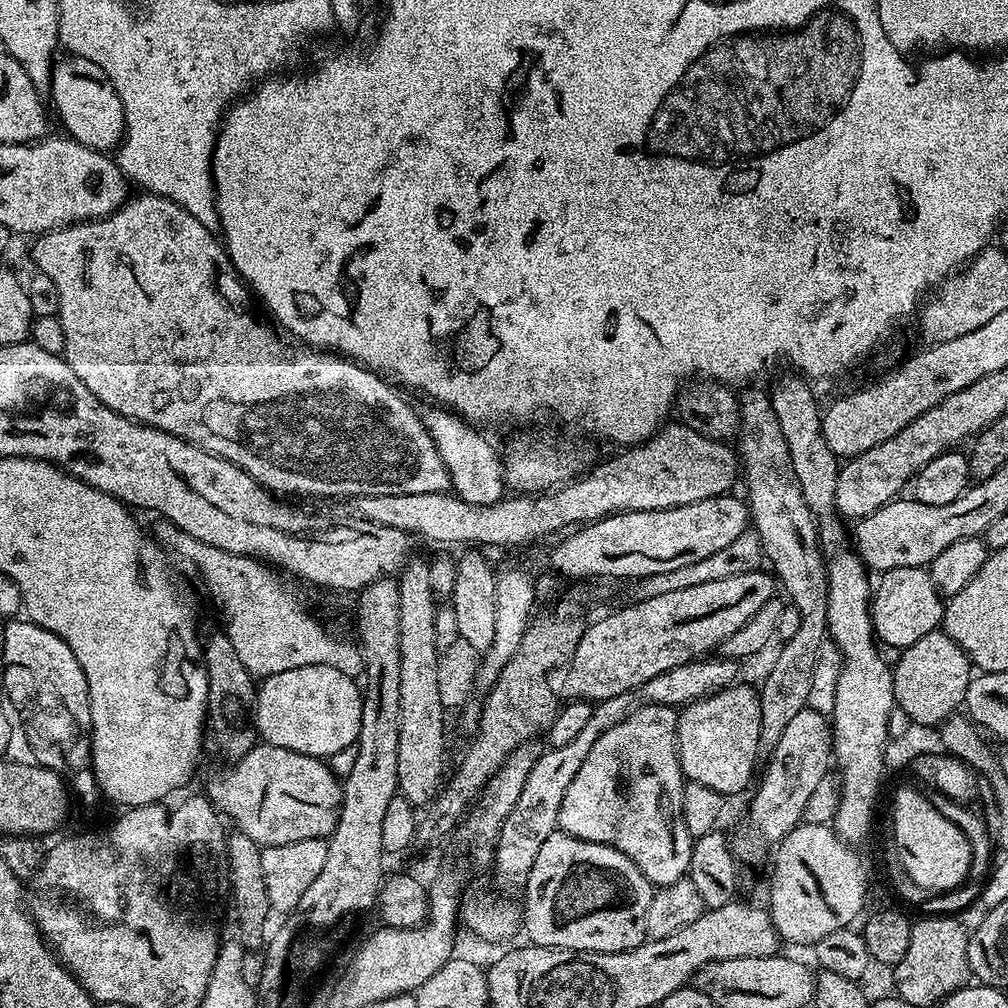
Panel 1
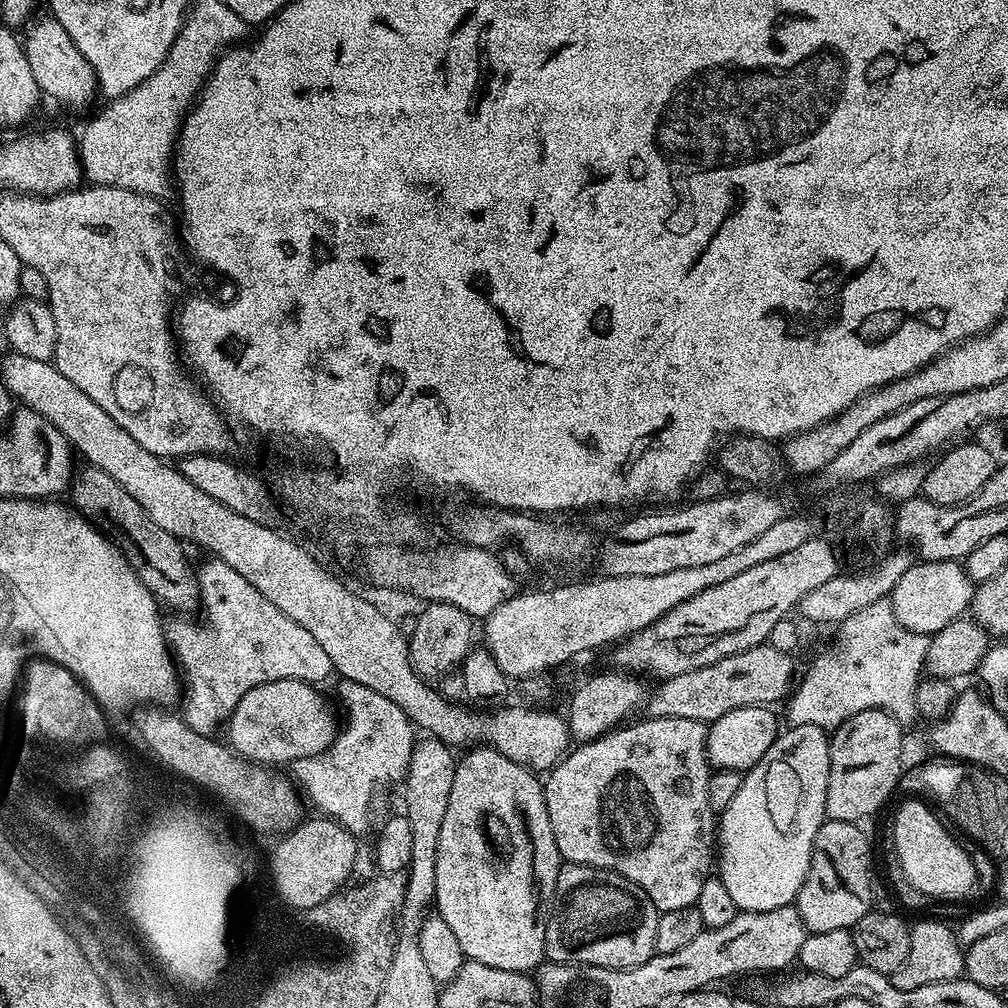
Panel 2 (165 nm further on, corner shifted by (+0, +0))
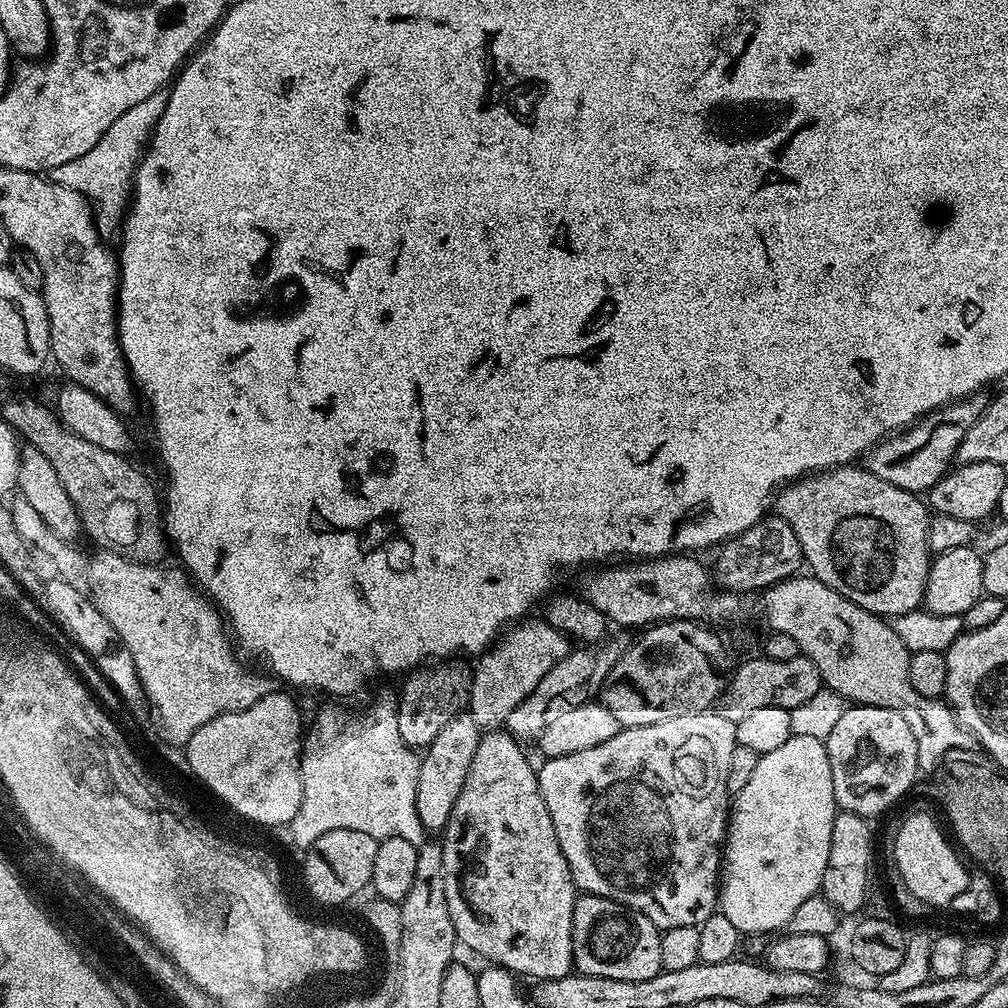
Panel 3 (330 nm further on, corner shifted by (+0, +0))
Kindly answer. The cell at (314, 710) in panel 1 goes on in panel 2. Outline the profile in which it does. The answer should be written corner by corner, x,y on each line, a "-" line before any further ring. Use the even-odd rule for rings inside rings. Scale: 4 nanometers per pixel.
279,680
266,682
262,686
254,686
241,698
238,706
232,712
227,722
227,743
233,752
244,757
245,760
259,762
264,766
272,764
291,765
304,756
313,756
332,745
338,731
338,720
332,717
332,708
326,697
320,693
321,689
304,680

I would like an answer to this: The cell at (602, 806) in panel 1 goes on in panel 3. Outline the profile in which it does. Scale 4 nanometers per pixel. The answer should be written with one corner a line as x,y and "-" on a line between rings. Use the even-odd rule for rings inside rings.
709,710
707,712
682,714
682,718
670,718
670,722
654,722
650,726
621,728
618,734
614,734
614,738
610,738
610,742
602,742
602,746
594,746
590,750
578,750
578,754
566,754
565,756
554,756
545,759
543,761
545,764
542,766
539,765
538,768
542,798
546,802
546,810
550,810
550,822
554,822
554,834
558,834
558,846
562,846
562,854
570,866
570,874
577,889
579,889
581,893
590,896
610,898
611,900
617,900
619,904
624,904
628,908
635,908
637,912
646,914
646,918
650,918
650,922
654,922
657,928
661,930
667,930
674,926
698,926
702,922
706,922
706,918
710,918
713,912
717,911
718,908
718,881
722,871
722,849
726,843
728,818
730,815
730,797
728,795
728,787
726,786
726,778
730,774
730,758
734,758
736,745
736,721
726,718
723,711

